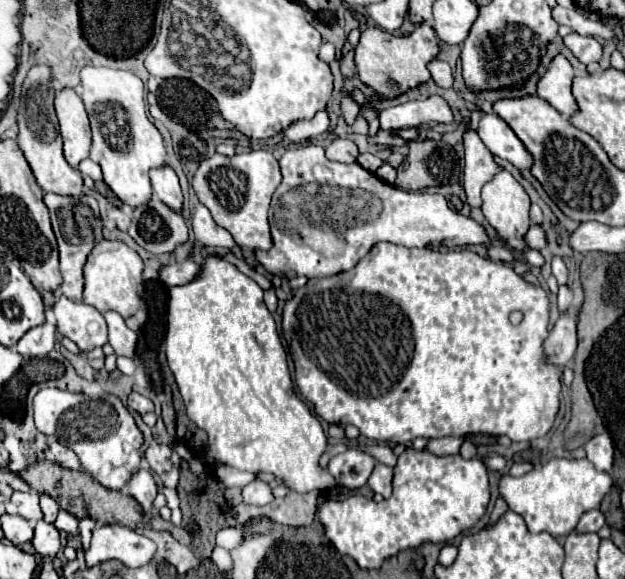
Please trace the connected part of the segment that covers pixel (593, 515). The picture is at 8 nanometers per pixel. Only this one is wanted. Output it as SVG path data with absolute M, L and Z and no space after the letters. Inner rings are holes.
M593 509L593 511L587 511L587 513L579 519L575 531L577 531L577 533L597 533L603 525L605 525L603 513L601 513L599 509Z

